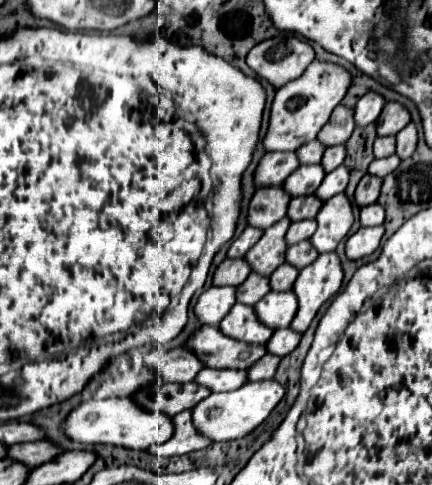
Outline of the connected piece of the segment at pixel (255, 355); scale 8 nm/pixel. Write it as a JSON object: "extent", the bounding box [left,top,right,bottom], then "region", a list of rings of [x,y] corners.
{"extent":[188,326,268,370],"region":[[[202,326],[190,340],[188,348],[198,352],[208,368],[242,370],[258,362],[268,350],[264,344],[246,344],[224,336],[214,326]]]}

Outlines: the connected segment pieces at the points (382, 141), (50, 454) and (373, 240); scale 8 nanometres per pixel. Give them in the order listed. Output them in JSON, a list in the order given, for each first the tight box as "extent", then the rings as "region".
[{"extent":[374,136,396,158],"region":[[[394,136],[376,138],[376,142],[374,142],[374,156],[376,158],[386,158],[386,156],[392,156],[394,152],[396,152],[396,138]]]},{"extent":[8,440,64,468],"region":[[[38,440],[38,442],[26,442],[26,444],[14,444],[8,448],[8,456],[16,462],[22,462],[30,468],[36,468],[40,464],[46,464],[48,460],[56,458],[64,450],[56,446],[50,440]]]},{"extent":[346,226,384,260],"region":[[[372,226],[372,228],[360,228],[356,234],[352,234],[346,242],[346,256],[350,260],[358,260],[364,256],[370,256],[378,250],[380,240],[384,236],[384,226]]]}]

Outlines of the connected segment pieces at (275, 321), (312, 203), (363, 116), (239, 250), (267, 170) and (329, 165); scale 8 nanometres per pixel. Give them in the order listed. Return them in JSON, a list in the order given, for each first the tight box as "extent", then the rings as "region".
[{"extent":[256,290,298,330],"region":[[[292,290],[286,292],[268,292],[268,296],[264,296],[264,300],[260,300],[256,306],[258,318],[278,330],[278,328],[288,328],[292,318],[296,316],[298,310],[298,300],[296,294]]]},{"extent":[288,194,322,222],"region":[[[314,194],[298,196],[298,198],[292,198],[292,202],[288,206],[288,218],[292,222],[304,220],[304,218],[316,218],[320,208],[322,208],[322,200],[318,196],[314,196]]]},{"extent":[354,92,386,126],"region":[[[376,92],[364,94],[364,96],[358,100],[356,108],[354,108],[354,112],[356,112],[356,114],[354,114],[356,124],[358,124],[358,126],[368,126],[368,124],[376,122],[378,116],[380,116],[380,112],[382,112],[382,108],[384,108],[384,104],[386,104],[384,96],[380,96],[380,94],[376,94]]]},{"extent":[228,226,264,258],"region":[[[248,226],[248,228],[232,242],[232,246],[230,246],[230,250],[228,250],[228,256],[230,256],[230,258],[244,258],[246,252],[262,238],[262,234],[264,234],[264,230],[254,228],[254,226]]]},{"extent":[254,152,298,186],"region":[[[268,152],[258,164],[254,180],[258,186],[280,186],[298,166],[296,152]]]},{"extent":[322,144,346,172],"region":[[[340,144],[340,146],[330,146],[326,148],[324,152],[324,158],[322,158],[322,166],[326,172],[332,172],[334,168],[338,168],[346,158],[346,146]]]}]

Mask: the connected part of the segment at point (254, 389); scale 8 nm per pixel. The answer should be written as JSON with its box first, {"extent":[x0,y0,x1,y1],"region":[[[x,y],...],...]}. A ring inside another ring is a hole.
{"extent":[192,380,286,442],"region":[[[262,380],[262,382],[246,382],[242,388],[232,390],[232,392],[210,394],[206,400],[202,400],[192,410],[194,424],[204,436],[212,438],[214,442],[242,438],[242,436],[250,434],[256,426],[260,426],[268,418],[268,414],[282,400],[284,392],[286,390],[276,380]]]}

